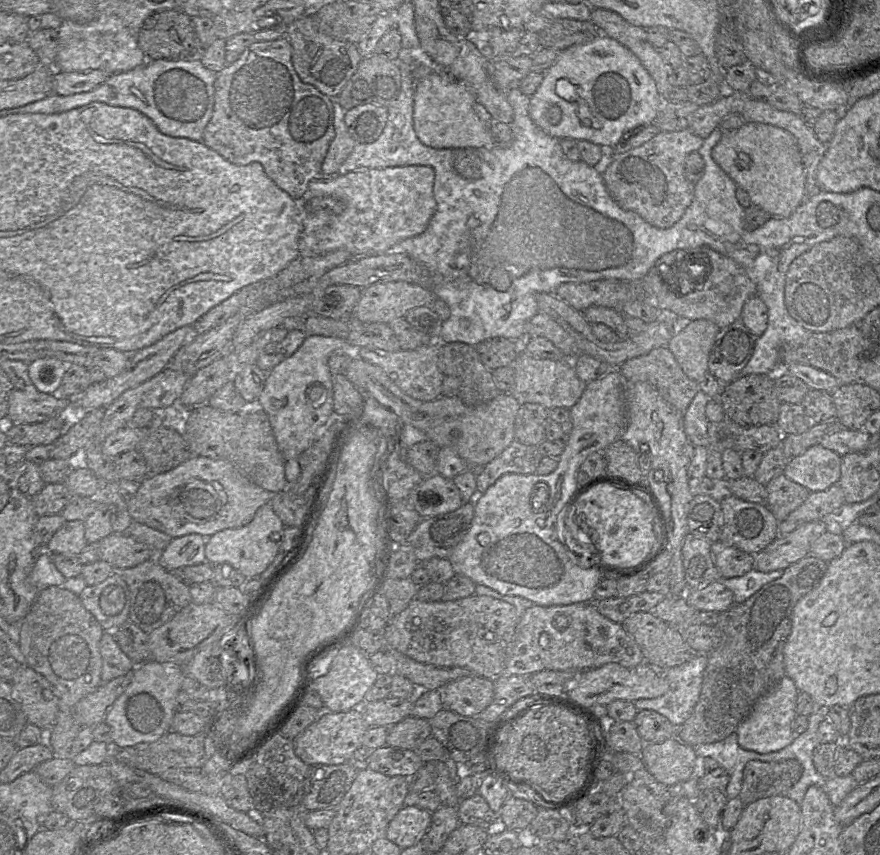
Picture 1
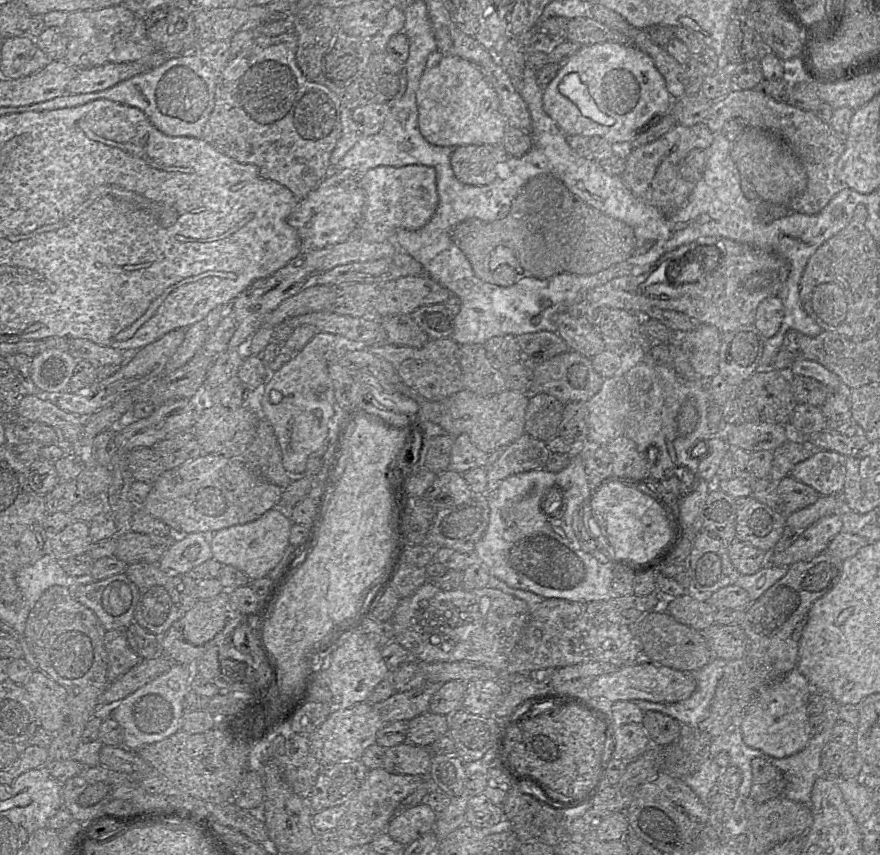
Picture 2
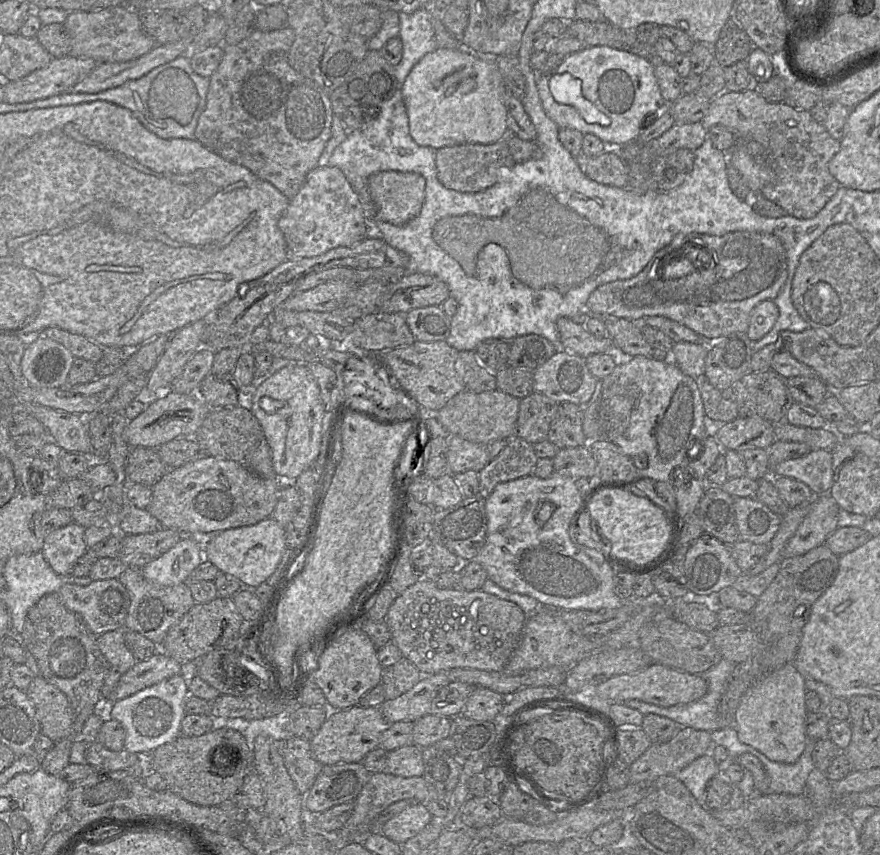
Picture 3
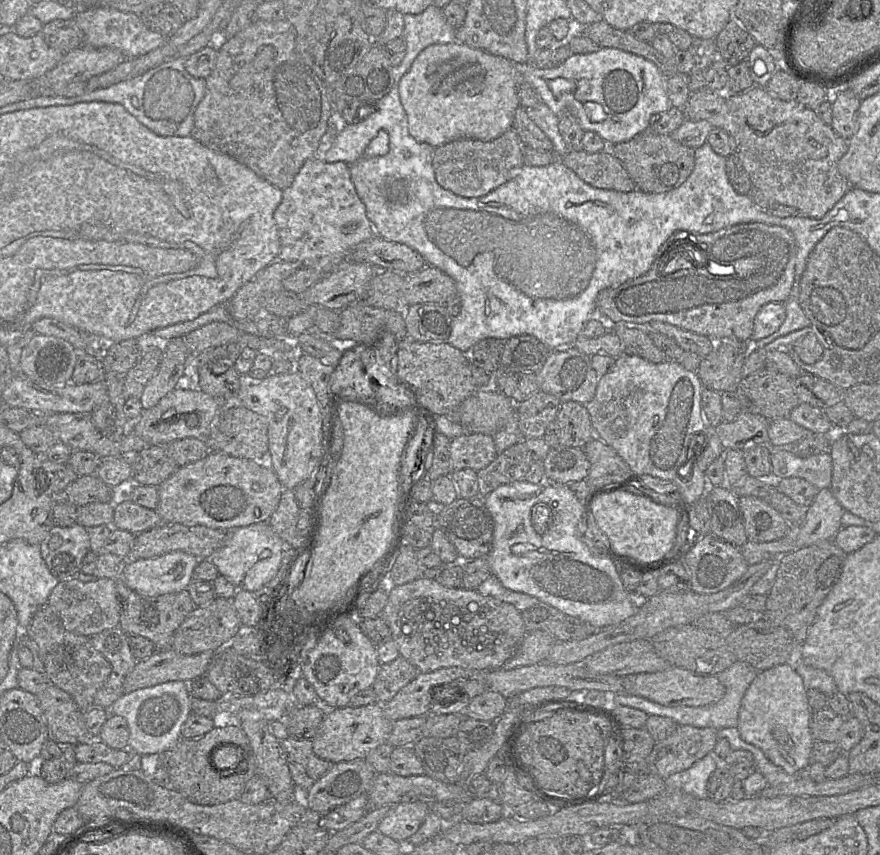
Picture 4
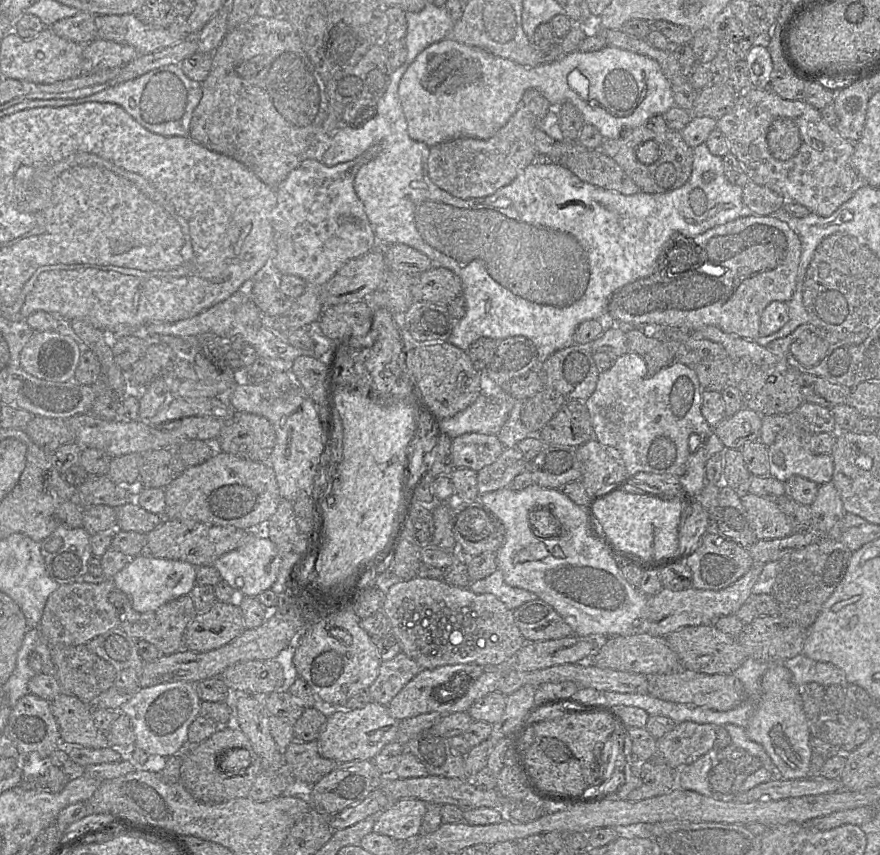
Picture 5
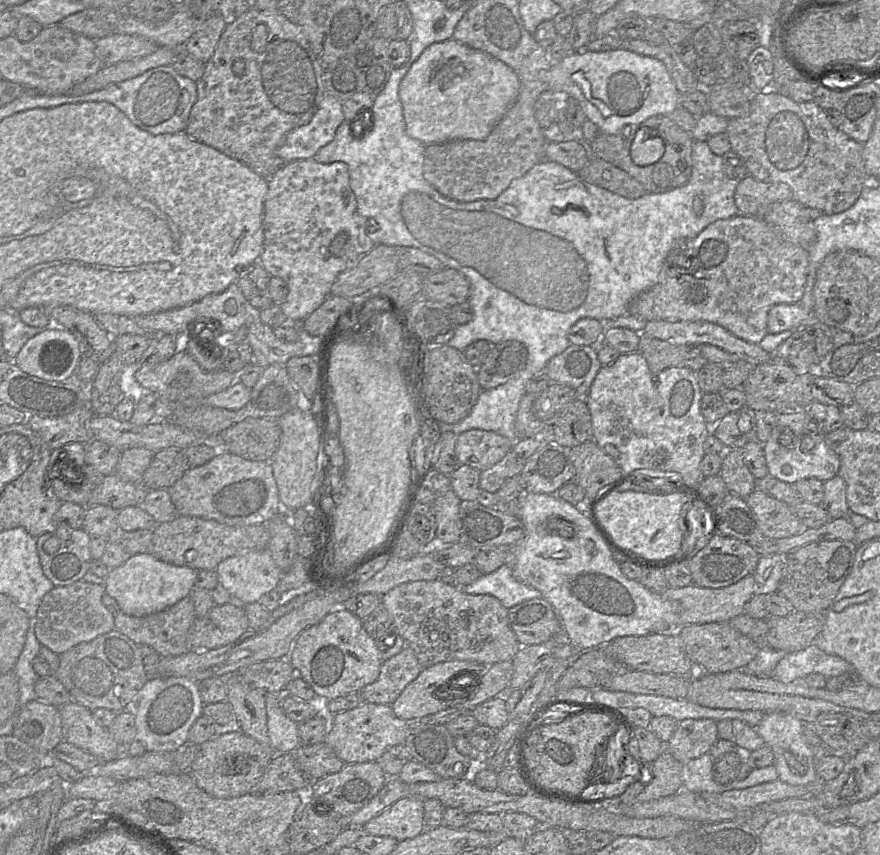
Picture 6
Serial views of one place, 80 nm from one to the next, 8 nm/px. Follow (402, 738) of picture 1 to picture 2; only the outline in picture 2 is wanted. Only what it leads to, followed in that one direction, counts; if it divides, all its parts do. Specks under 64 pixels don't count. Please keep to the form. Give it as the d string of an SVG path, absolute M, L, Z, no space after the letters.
M430 712L421 713L407 722L407 734L403 743L429 747L447 732L447 719Z

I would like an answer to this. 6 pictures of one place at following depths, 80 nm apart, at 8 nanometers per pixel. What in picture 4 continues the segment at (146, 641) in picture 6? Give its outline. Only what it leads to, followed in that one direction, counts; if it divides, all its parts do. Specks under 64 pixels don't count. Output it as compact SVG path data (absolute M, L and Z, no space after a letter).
M119 578L116 579L116 592L120 608L119 627L128 635L138 635L150 640L157 650L172 648L175 631L196 608L188 589L152 598L142 597Z

